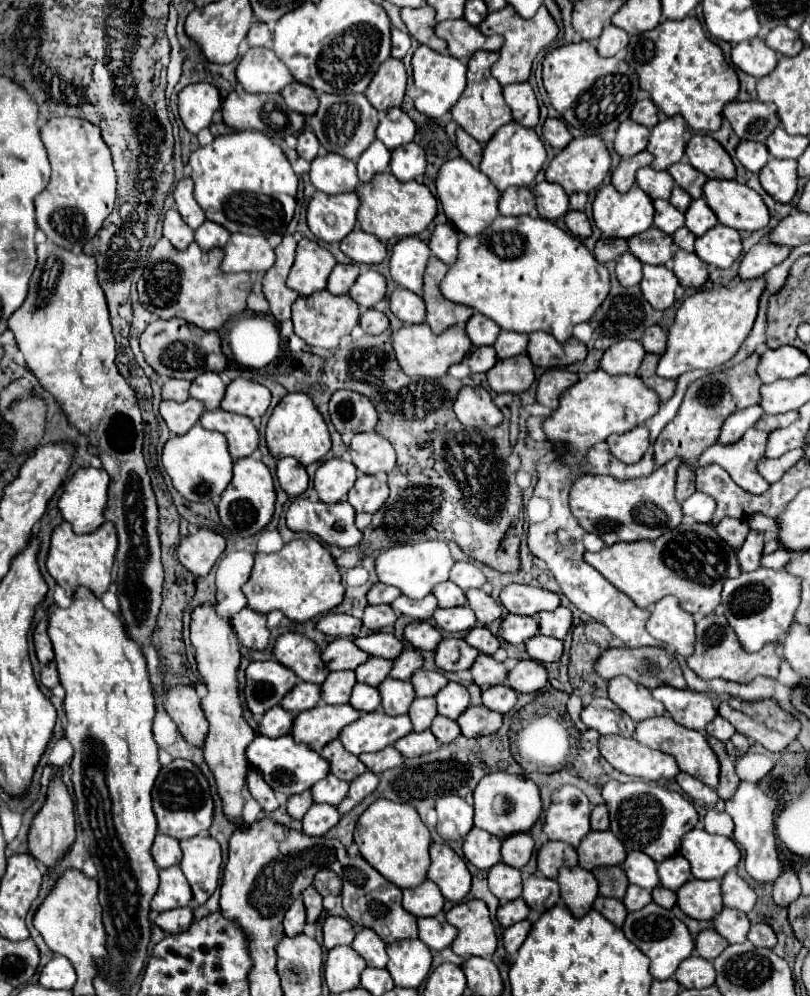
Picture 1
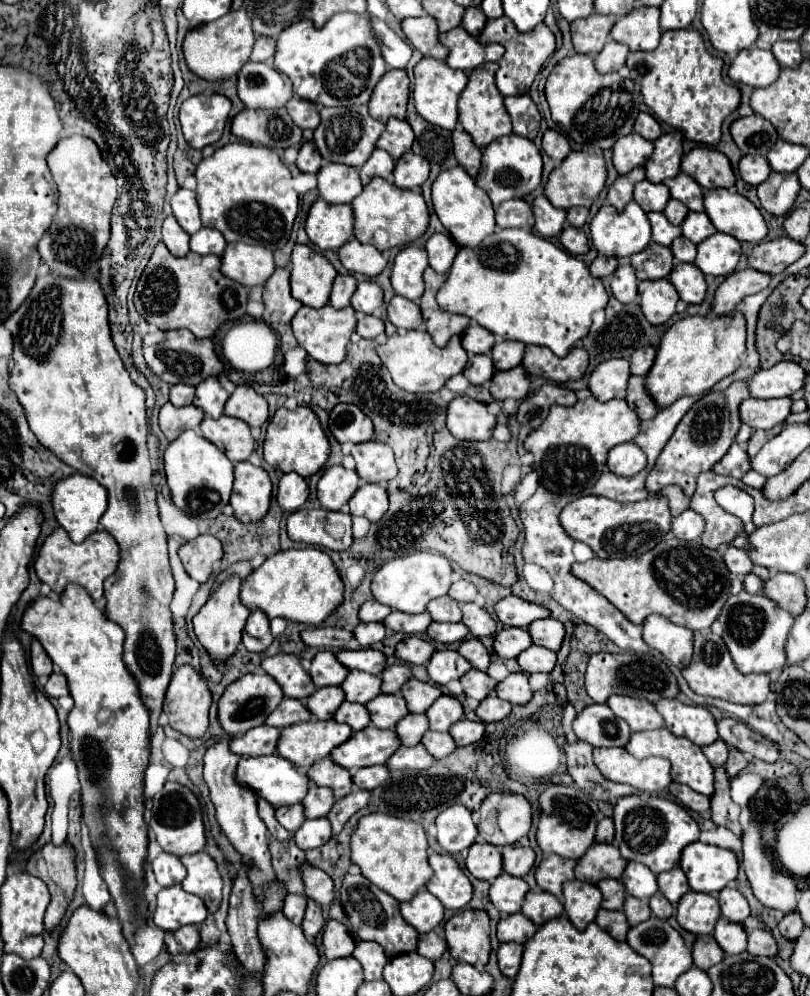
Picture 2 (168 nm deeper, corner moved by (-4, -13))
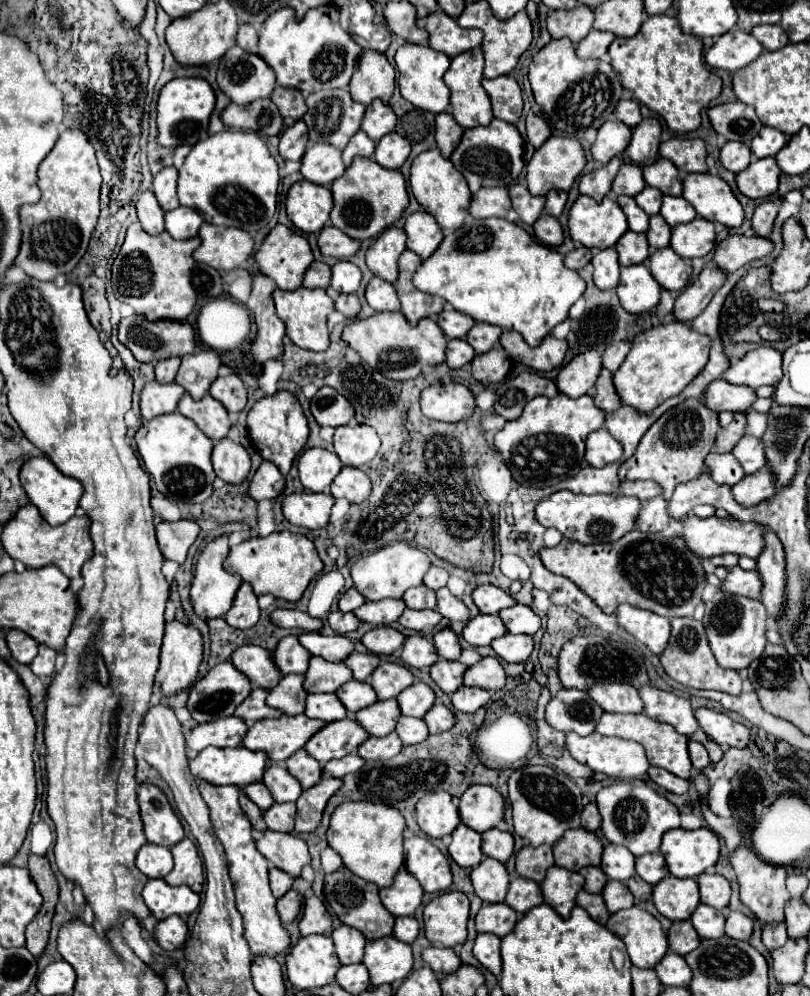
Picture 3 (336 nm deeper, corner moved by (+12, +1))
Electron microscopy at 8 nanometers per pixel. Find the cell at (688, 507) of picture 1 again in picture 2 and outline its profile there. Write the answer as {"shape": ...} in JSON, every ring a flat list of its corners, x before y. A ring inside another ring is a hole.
{"shape":[[686,509,678,517,672,519,670,531,678,539,696,541,700,537,700,527,704,527,704,523,700,523,700,515,696,515,692,509]]}

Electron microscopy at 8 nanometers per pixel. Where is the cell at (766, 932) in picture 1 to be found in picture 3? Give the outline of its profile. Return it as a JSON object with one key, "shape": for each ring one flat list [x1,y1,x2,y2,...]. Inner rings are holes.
{"shape":[[732,911,726,919,726,935,738,941,748,941,752,935,752,919,740,911]]}

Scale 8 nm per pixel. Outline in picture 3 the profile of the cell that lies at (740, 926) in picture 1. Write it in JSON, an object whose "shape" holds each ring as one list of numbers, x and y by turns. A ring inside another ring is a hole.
{"shape":[[698,905,698,909,692,913,690,921,702,939,716,939,716,937,724,935,726,917,708,905]]}

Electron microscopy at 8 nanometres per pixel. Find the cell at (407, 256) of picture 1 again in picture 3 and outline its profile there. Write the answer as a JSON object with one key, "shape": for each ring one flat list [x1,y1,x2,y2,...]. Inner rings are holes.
{"shape":[[388,227,382,231,382,235,376,239,376,243,366,253,366,265,370,271,388,281,398,281,398,259,402,251,406,249,406,233,398,227]]}

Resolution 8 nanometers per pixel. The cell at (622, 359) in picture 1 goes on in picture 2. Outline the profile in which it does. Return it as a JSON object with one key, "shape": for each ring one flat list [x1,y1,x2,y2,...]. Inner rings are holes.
{"shape":[[610,359,610,361,602,361,590,373,588,389,598,401,610,401,614,397,622,399,628,379,630,379,628,361,626,359]]}

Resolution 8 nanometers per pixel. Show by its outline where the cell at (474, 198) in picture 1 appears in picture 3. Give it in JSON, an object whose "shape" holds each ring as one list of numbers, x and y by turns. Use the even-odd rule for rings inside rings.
{"shape":[[438,149,424,151,414,159,410,187,412,187,416,201,422,205,422,209,426,213,430,213,444,231,456,231,464,223,464,219,468,215,468,205,470,205,472,193,468,189,468,183,462,177,462,173,452,165,450,159,444,159]]}

